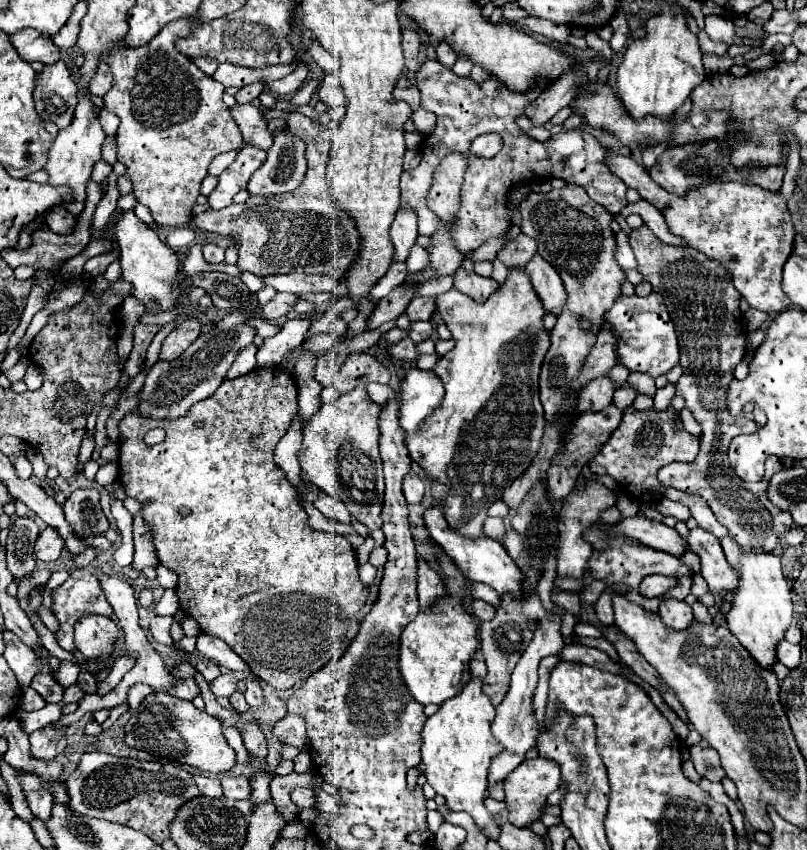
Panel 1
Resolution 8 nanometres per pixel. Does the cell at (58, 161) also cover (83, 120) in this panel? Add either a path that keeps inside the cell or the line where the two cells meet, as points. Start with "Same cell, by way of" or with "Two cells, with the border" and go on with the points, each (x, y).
Same cell, by way of (64, 149)

